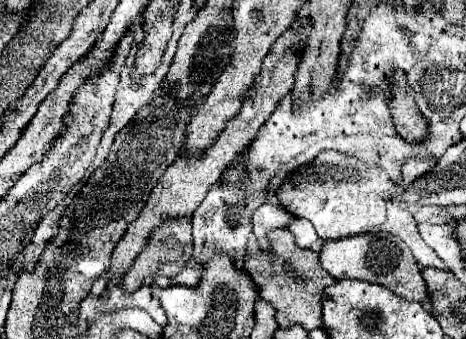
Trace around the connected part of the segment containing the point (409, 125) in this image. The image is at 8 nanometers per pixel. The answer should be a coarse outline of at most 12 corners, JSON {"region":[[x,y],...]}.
{"region":[[395,72],[391,112],[397,132],[419,144],[429,136],[415,92],[403,72]]}

